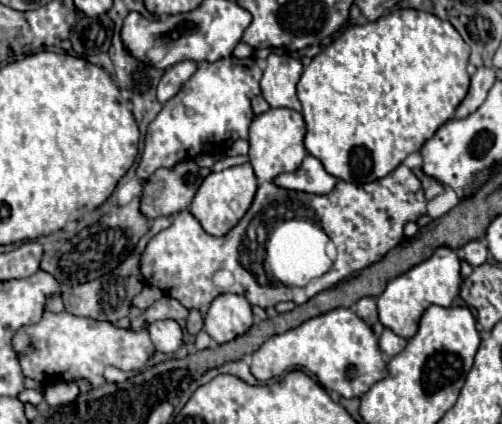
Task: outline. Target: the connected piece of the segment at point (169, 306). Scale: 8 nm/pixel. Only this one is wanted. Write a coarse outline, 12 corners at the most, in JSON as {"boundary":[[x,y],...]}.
{"boundary":[[171,297],[155,301],[129,327],[143,331],[157,319],[181,321],[189,311]]}

